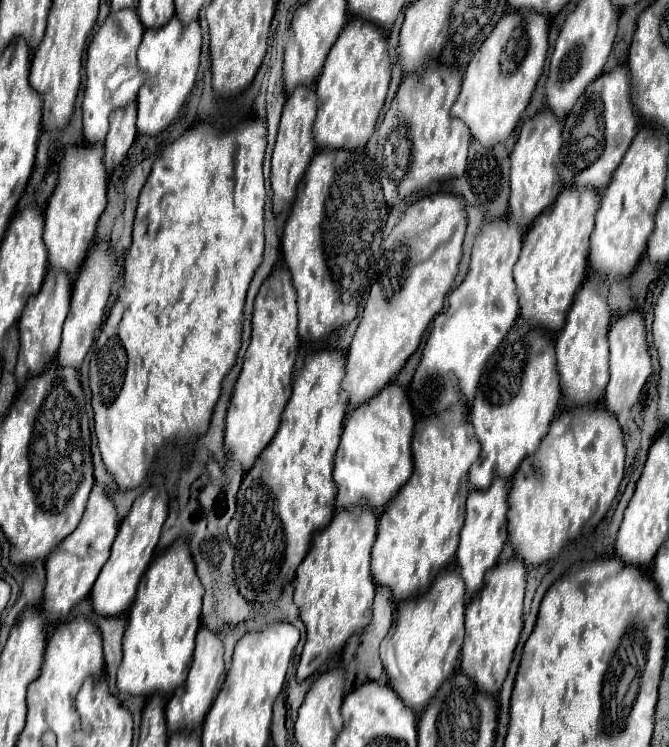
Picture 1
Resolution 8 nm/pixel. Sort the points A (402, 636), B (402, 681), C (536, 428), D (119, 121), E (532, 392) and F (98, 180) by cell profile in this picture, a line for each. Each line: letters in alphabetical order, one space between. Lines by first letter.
A B
C E
D
F

